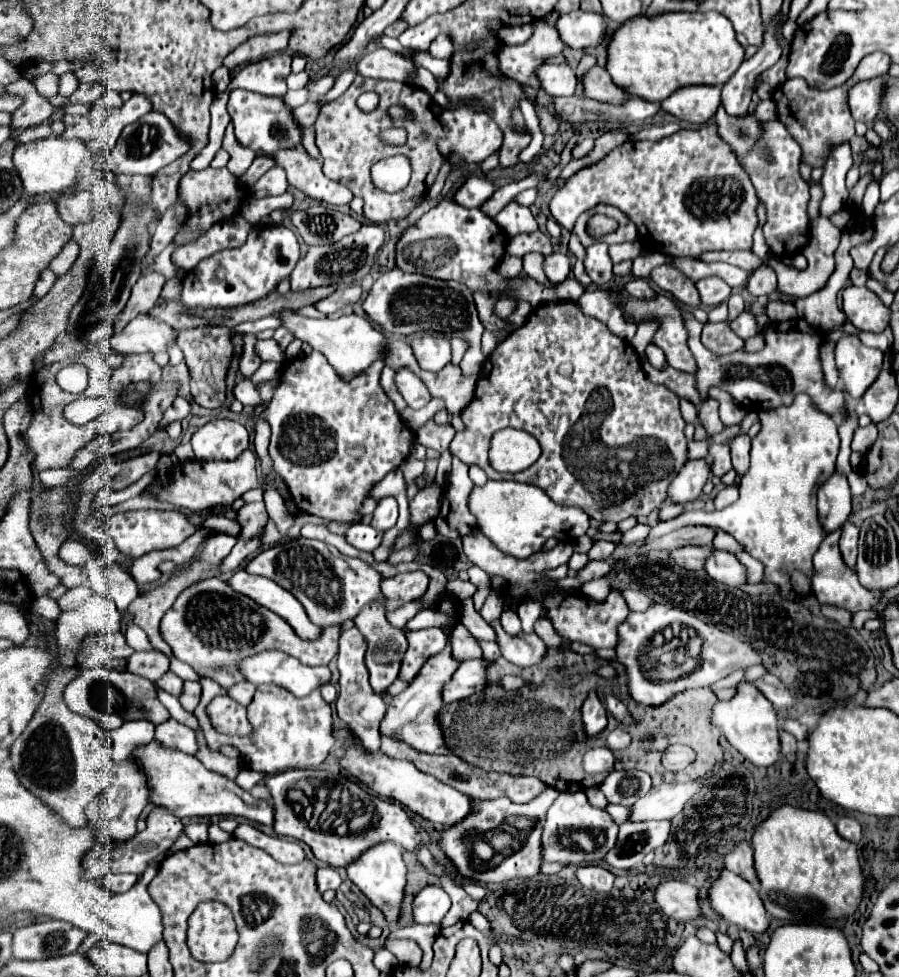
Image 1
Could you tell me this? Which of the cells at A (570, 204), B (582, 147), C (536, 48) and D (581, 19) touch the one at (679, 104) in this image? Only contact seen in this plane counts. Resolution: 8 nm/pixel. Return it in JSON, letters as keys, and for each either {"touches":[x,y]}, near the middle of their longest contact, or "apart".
{"A":{"touches":[699,125]},"B":"apart","C":"apart","D":"apart"}

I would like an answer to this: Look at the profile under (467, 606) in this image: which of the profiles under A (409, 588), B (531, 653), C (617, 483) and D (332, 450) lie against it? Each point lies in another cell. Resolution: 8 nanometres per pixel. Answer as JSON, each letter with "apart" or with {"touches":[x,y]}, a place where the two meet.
{"A":"apart","B":{"touches":[493,630]},"C":"apart","D":"apart"}

